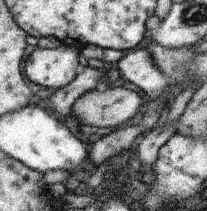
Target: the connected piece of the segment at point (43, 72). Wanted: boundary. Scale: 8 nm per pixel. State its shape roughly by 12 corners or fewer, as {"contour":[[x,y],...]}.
{"contour":[[67,45],[37,48],[25,75],[50,91],[71,83],[81,66]]}

